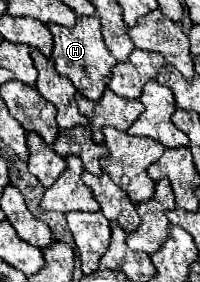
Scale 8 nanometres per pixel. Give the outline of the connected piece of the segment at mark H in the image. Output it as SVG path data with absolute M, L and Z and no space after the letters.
M77 16L77 24L73 28L49 24L47 26L53 34L53 54L51 60L61 76L67 76L77 92L81 92L85 98L97 102L111 78L111 68L117 64L117 60L109 54L109 50L103 44L101 36L101 24L97 16Z

